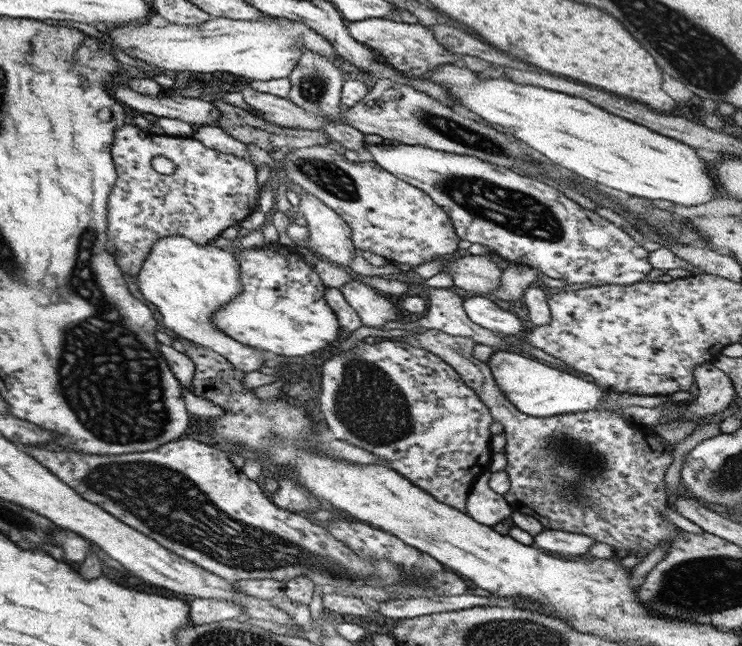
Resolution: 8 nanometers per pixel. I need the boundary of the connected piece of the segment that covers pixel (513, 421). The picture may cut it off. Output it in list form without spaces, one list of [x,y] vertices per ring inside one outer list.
[[[417,327],[412,330],[419,348],[451,365],[463,383],[473,389],[479,400],[487,406],[493,421],[502,425],[505,438],[502,450],[506,459],[503,469],[509,479],[509,490],[502,497],[513,514],[521,513],[536,518],[547,530],[587,535],[597,543],[609,544],[615,550],[627,549],[641,556],[660,544],[669,548],[680,529],[663,518],[663,511],[668,506],[663,474],[673,460],[675,444],[661,443],[661,438],[652,429],[625,420],[614,411],[591,409],[545,418],[527,416],[519,412],[498,390],[489,367],[471,356],[474,345],[472,340],[463,336],[449,336],[433,328],[427,330]]]

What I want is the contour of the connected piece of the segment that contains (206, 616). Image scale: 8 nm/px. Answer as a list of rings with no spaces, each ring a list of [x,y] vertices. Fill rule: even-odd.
[[[195,598],[189,603],[189,624],[211,624],[221,620],[235,619],[243,613],[243,608],[235,602]]]

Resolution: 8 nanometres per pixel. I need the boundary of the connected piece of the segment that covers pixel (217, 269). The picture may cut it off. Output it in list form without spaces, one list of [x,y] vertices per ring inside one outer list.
[[[169,235],[159,237],[151,245],[145,259],[141,261],[135,283],[141,296],[159,311],[165,328],[182,339],[220,354],[233,368],[241,372],[265,371],[266,362],[261,351],[229,339],[215,328],[210,319],[217,308],[230,302],[240,292],[238,274],[239,266],[235,260],[234,248],[220,249],[210,244],[199,245],[187,237]]]

